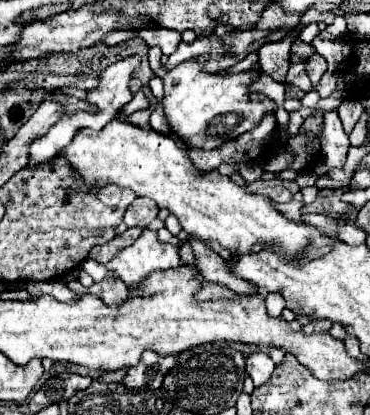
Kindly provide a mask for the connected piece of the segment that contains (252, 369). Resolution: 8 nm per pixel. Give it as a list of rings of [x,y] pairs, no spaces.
[[[257,351],[247,357],[247,373],[255,385],[267,383],[273,369],[275,369],[275,363],[271,361],[271,357],[265,351]]]

